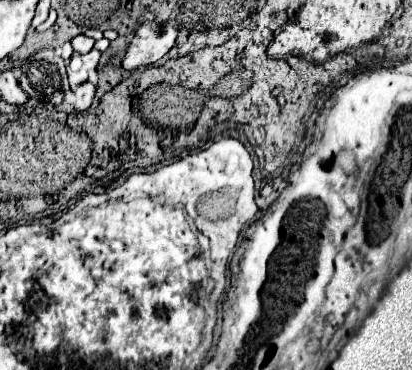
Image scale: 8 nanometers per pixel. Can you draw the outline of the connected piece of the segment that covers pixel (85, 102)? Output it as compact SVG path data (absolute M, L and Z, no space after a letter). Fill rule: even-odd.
M85 82L85 84L77 86L73 110L75 110L75 112L85 112L85 110L89 110L89 106L91 106L91 102L93 102L93 96L95 96L95 86L93 86L91 82Z

